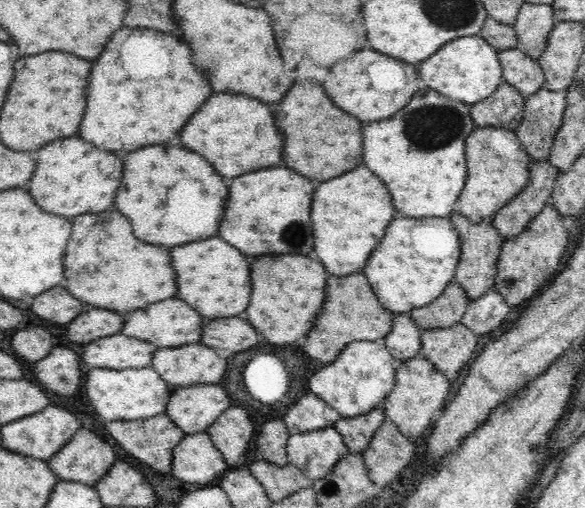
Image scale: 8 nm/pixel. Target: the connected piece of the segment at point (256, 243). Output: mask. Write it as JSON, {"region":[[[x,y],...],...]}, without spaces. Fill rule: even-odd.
{"region":[[[268,168],[238,176],[230,184],[230,198],[226,202],[220,238],[224,238],[247,256],[248,254],[313,256],[314,229],[310,222],[312,196],[314,196],[312,182],[288,168]]]}

